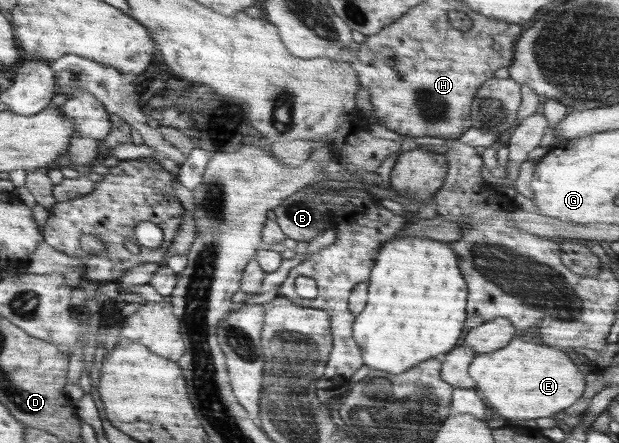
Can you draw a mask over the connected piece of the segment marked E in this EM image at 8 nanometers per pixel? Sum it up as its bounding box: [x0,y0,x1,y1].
[468,337,586,421]

